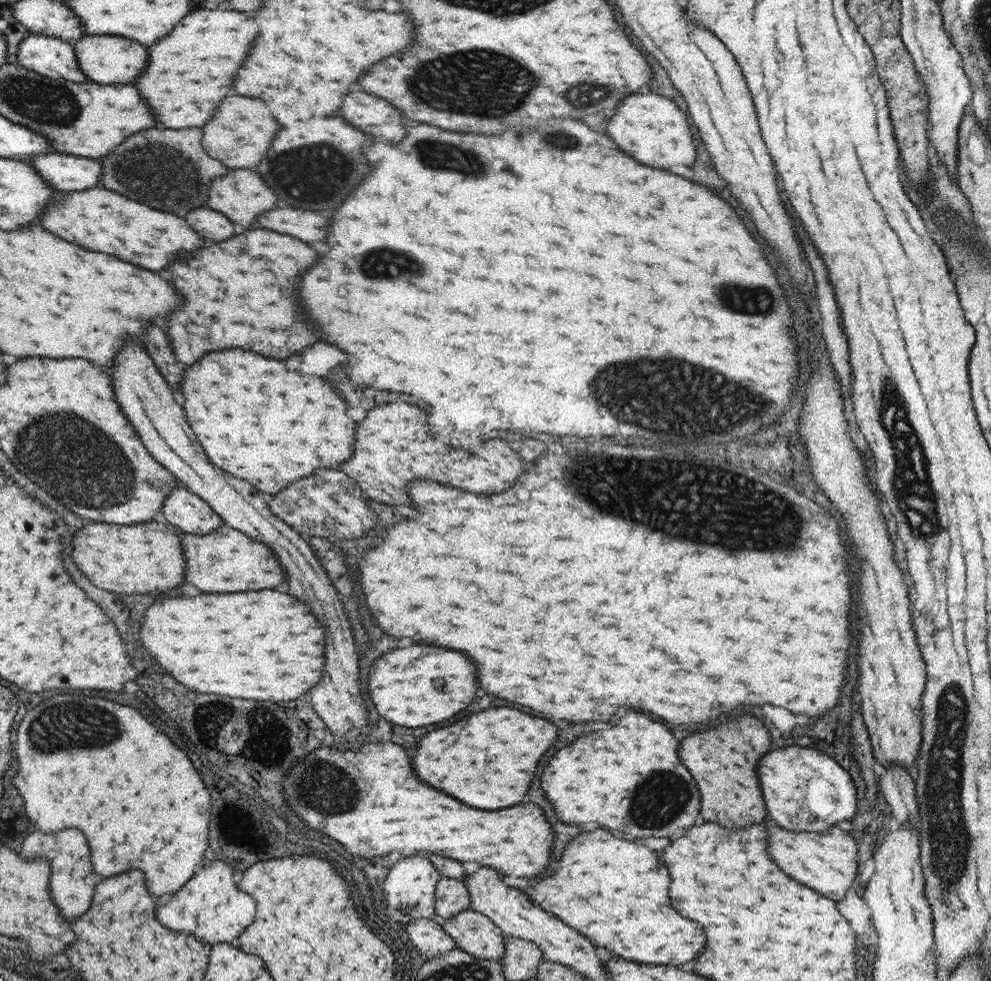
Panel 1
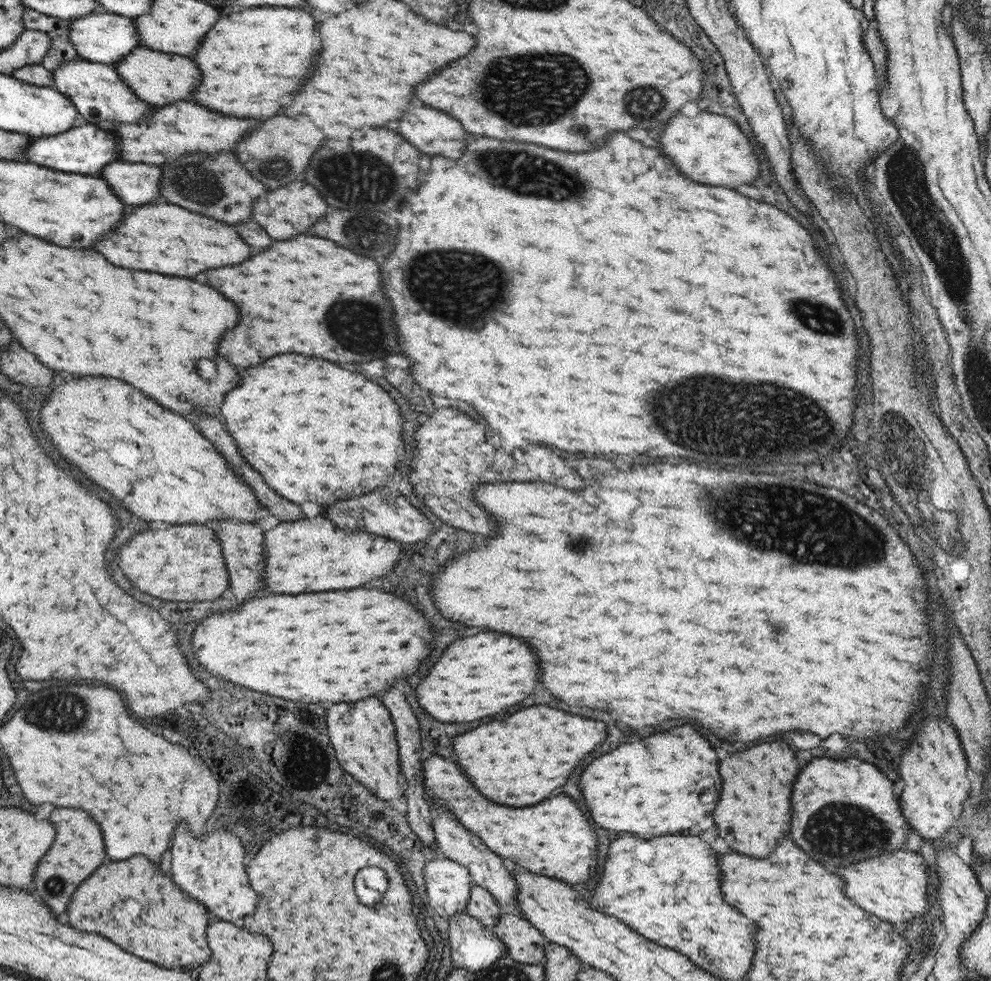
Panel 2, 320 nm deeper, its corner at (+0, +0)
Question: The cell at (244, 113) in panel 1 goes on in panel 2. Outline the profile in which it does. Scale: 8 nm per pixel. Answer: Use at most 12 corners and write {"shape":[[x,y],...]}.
{"shape":[[308,116],[262,119],[234,155],[269,189],[305,174],[326,136]]}

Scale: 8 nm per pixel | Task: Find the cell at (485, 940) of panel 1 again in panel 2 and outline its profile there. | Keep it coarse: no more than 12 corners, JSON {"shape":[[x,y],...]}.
{"shape":[[502,914],[490,928],[507,956],[541,964],[543,937],[529,920]]}

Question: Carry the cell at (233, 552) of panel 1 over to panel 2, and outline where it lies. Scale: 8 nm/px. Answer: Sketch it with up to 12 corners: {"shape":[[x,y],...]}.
{"shape":[[324,514],[265,533],[266,590],[358,588],[402,546]]}

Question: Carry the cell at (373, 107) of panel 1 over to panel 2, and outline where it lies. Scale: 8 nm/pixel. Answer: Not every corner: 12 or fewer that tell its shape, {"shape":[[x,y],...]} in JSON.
{"shape":[[434,108],[402,116],[398,132],[423,155],[462,156],[471,136]]}

